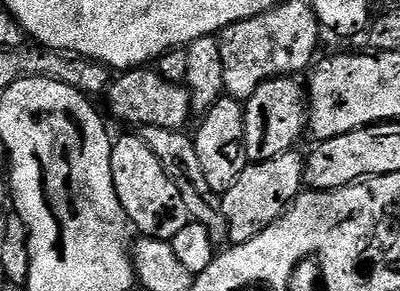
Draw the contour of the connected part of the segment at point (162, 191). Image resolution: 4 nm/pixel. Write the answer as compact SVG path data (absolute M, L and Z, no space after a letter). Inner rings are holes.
M143 136L116 137L112 147L112 178L114 179L114 191L126 211L128 220L137 230L140 229L145 238L171 242L182 227L186 227L190 220L186 211L186 203L182 203L182 195L178 187L172 182L172 176L168 170L162 167L162 163L154 155L152 148L145 143Z

